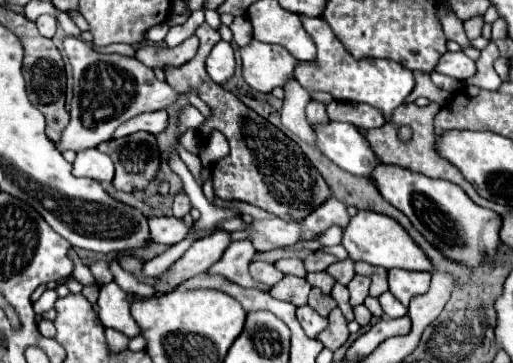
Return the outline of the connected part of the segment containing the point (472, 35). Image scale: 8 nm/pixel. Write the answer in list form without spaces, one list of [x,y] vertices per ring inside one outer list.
[[[483,16],[481,18],[469,18],[469,22],[465,22],[465,32],[469,36],[469,40],[475,40],[481,36],[481,30],[483,30]]]

